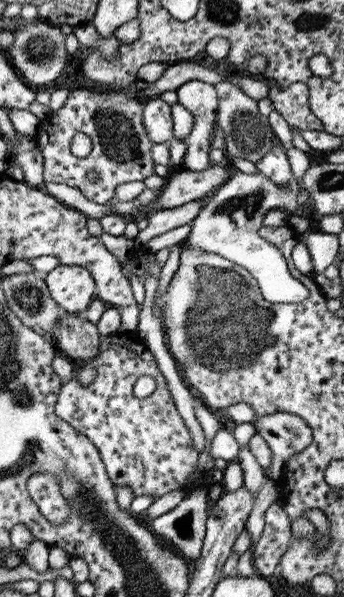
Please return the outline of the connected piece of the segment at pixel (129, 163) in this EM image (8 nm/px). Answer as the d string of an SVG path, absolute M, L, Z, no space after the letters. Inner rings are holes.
M76 89L69 92L67 101L59 110L50 112L47 117L39 121L34 136L42 157L43 183L53 182L53 184L66 184L67 186L77 187L88 201L103 204L112 200L113 192L119 184L142 181L153 174L155 164L152 162L150 154L152 142L143 128L141 112L142 102L135 98L135 93L132 93L131 90L119 90L108 94L90 92L86 89ZM77 132L85 133L91 139L92 148L85 158L76 158L69 151L71 137ZM89 172L97 174L95 182L87 179L86 174Z

